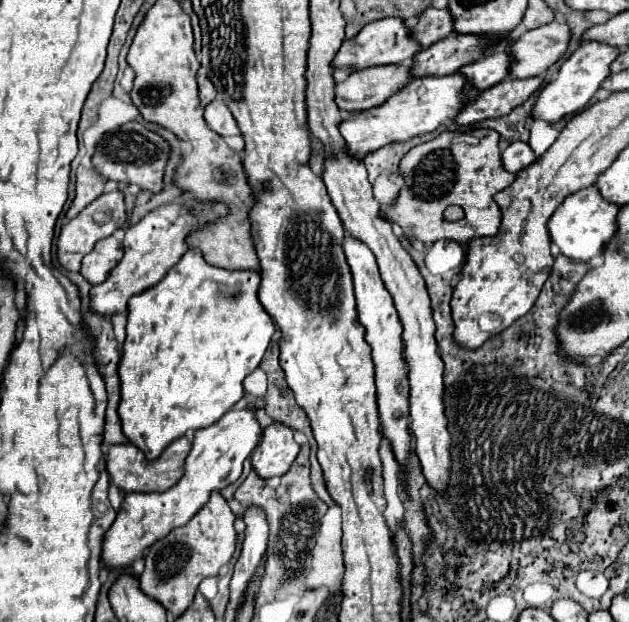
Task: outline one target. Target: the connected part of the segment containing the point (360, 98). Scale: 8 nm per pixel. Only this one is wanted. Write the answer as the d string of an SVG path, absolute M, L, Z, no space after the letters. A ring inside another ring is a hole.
M377 66L377 68L367 68L363 72L353 72L347 80L335 84L335 102L345 112L367 110L367 108L383 104L389 96L393 96L399 88L403 88L409 82L411 82L411 76L409 76L409 68L407 66Z

